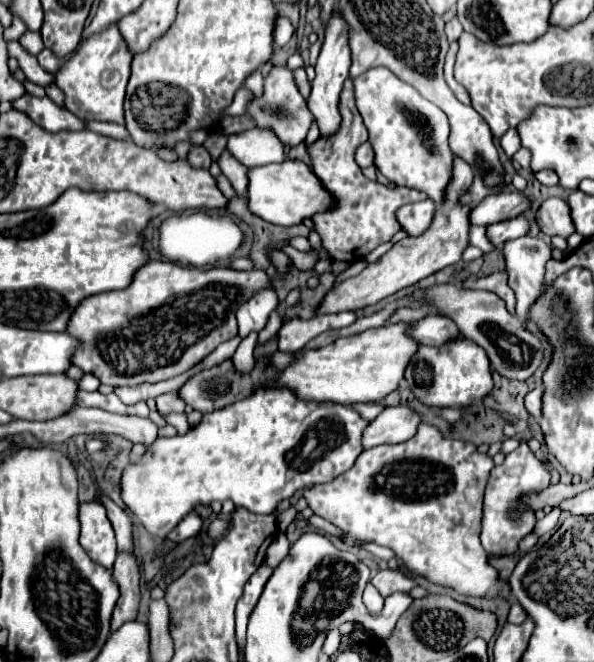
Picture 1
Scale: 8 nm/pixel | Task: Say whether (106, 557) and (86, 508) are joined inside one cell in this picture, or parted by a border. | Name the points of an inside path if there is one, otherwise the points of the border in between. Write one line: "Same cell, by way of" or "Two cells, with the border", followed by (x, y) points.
Same cell, by way of (110, 535)

